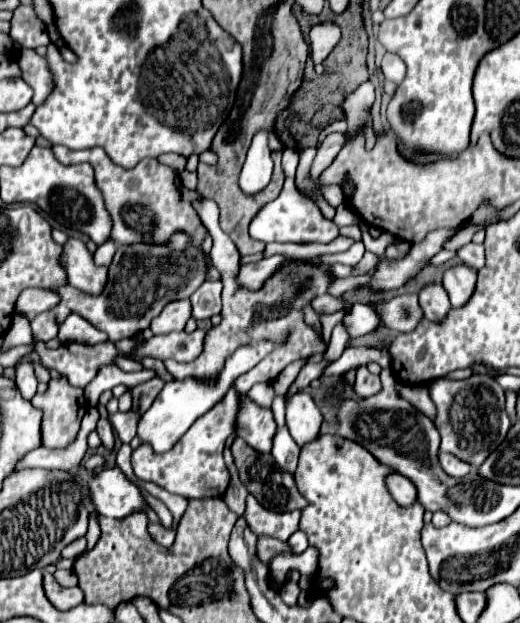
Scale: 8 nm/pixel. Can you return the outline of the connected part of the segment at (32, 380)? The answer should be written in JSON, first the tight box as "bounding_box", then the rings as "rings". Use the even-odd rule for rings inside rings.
{"bounding_box":[16,362,36,400],"rings":[[[18,362],[16,366],[16,386],[20,394],[30,400],[36,394],[36,376],[34,376],[34,366],[30,362]]]}

